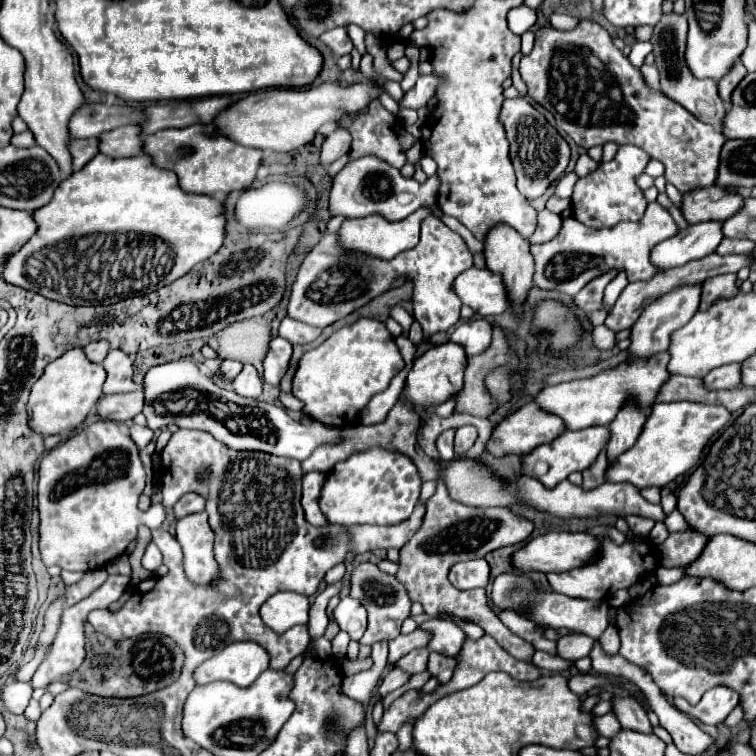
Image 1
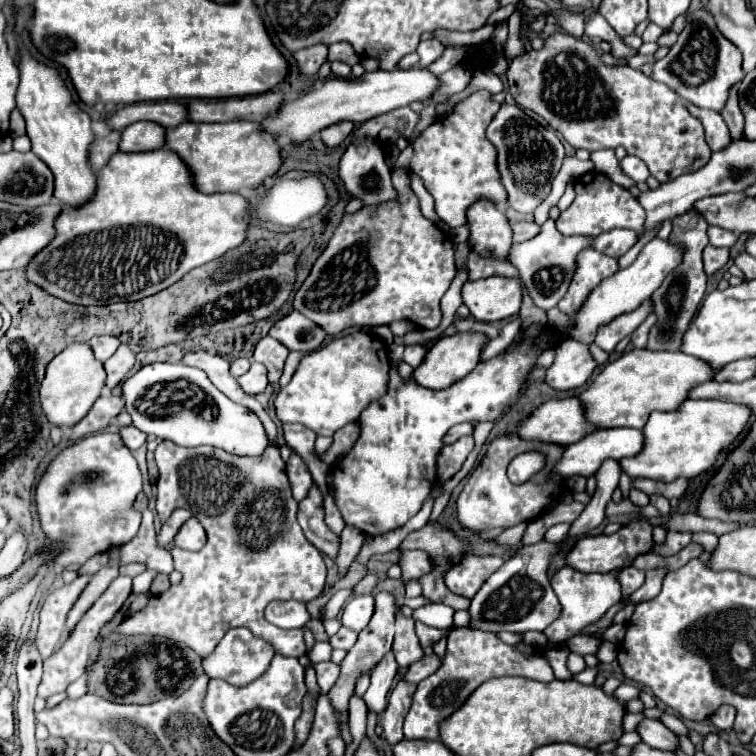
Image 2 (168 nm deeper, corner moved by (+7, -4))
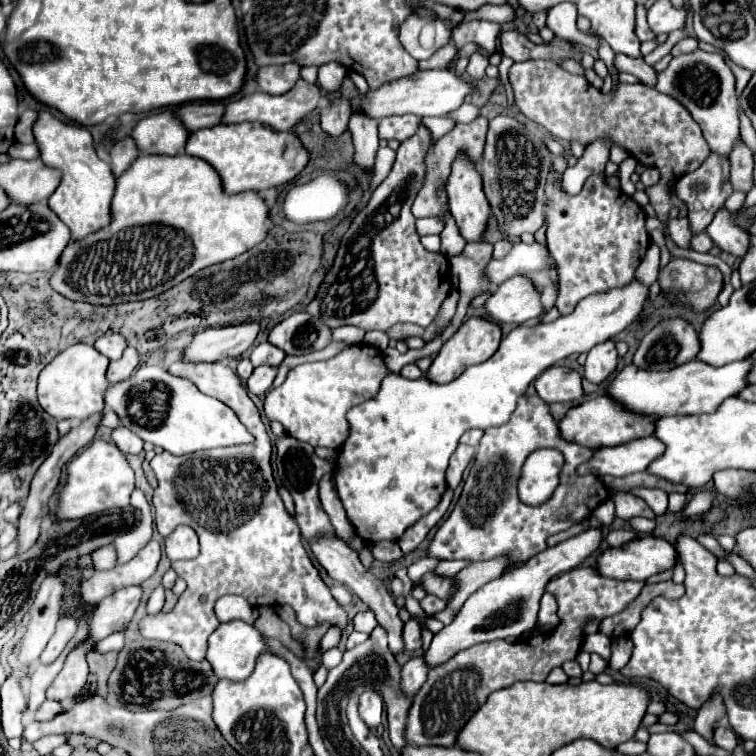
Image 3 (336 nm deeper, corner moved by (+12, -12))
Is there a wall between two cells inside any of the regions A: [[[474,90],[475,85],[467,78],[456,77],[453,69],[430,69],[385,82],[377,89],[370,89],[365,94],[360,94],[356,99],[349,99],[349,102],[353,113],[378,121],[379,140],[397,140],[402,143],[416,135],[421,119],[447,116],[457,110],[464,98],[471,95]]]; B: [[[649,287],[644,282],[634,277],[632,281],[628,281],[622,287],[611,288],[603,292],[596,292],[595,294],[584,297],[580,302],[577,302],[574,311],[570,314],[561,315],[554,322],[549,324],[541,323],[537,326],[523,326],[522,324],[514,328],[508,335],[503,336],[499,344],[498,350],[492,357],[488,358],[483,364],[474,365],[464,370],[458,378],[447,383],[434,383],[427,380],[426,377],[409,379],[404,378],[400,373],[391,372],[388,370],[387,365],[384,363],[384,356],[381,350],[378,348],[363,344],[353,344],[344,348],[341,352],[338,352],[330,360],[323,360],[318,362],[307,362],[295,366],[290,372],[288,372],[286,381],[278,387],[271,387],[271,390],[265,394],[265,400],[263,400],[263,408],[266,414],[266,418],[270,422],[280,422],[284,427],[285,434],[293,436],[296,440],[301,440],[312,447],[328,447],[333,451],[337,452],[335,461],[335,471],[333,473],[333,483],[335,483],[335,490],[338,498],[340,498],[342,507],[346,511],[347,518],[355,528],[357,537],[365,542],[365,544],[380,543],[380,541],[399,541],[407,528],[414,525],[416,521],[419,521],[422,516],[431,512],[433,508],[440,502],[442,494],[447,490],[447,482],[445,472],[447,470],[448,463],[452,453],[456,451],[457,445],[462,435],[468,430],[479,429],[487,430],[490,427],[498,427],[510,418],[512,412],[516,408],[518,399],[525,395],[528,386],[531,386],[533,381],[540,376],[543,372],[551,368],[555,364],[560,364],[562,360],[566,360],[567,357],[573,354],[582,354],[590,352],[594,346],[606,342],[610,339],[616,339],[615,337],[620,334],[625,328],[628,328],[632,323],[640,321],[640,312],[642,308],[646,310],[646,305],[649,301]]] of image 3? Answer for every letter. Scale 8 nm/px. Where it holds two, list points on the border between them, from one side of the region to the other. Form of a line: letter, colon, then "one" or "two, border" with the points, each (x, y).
A: two, border (421, 118), (414, 113), (403, 113), (387, 115), (378, 121)
B: two, border (389, 371), (379, 383), (374, 395), (354, 405), (346, 413), (349, 431), (337, 452)

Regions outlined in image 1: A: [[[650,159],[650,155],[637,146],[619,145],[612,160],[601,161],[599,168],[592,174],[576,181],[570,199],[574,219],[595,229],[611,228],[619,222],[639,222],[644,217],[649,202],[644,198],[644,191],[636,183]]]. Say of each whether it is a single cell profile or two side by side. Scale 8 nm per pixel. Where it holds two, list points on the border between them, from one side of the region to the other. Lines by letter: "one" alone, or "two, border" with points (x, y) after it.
A: one

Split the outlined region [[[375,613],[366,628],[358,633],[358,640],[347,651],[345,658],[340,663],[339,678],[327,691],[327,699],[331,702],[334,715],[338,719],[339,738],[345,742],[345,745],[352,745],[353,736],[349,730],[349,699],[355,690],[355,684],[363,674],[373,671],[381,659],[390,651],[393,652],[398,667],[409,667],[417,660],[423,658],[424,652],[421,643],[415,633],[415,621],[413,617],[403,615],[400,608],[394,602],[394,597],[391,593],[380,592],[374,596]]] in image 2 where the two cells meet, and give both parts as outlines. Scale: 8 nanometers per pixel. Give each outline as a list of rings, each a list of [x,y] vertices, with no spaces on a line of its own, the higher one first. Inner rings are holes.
[[[380,592],[374,596],[375,600],[375,613],[371,617],[371,620],[366,628],[358,633],[358,640],[347,651],[345,658],[340,663],[339,678],[331,687],[331,690],[327,691],[327,699],[331,702],[334,715],[338,719],[339,738],[345,742],[345,745],[352,745],[353,736],[349,730],[349,699],[355,690],[355,684],[363,674],[373,671],[377,664],[381,662],[381,659],[391,651],[392,642],[394,640],[395,630],[395,616],[397,605],[394,602],[394,597],[391,593]]]
[[[397,607],[391,651],[398,667],[409,667],[424,656],[423,647],[415,633],[415,621],[413,617],[403,615],[403,612]]]

